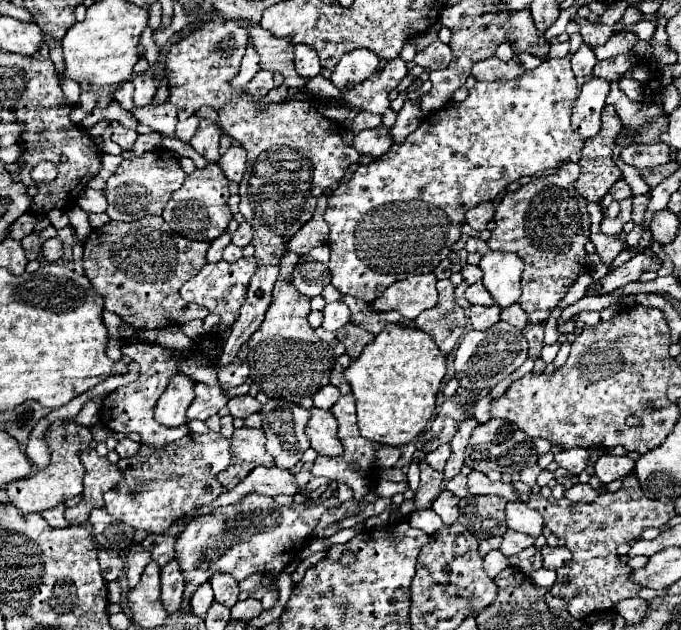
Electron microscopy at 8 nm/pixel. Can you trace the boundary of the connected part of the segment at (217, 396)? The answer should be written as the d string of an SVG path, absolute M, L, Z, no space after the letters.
M198 383L194 387L194 401L188 407L188 419L202 419L206 421L208 417L216 415L220 407L224 407L228 403L228 397L224 393L222 387L210 387L204 383Z

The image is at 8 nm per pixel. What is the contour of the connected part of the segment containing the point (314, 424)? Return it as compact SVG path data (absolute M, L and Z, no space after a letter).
M310 407L312 419L306 427L306 435L310 437L312 449L320 455L336 457L342 453L342 443L338 441L338 423L330 411L322 411Z

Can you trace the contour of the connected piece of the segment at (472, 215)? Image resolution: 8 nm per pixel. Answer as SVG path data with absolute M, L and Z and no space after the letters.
M488 201L488 203L480 203L476 205L474 209L470 209L466 213L466 223L476 229L476 231L484 231L486 225L494 219L494 211L496 211L496 205L494 201Z

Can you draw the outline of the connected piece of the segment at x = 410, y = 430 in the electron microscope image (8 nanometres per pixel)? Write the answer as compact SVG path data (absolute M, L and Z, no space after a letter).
M388 325L344 371L344 379L350 383L356 399L360 435L392 447L410 443L434 417L436 393L444 375L446 357L438 353L428 333L412 327Z

